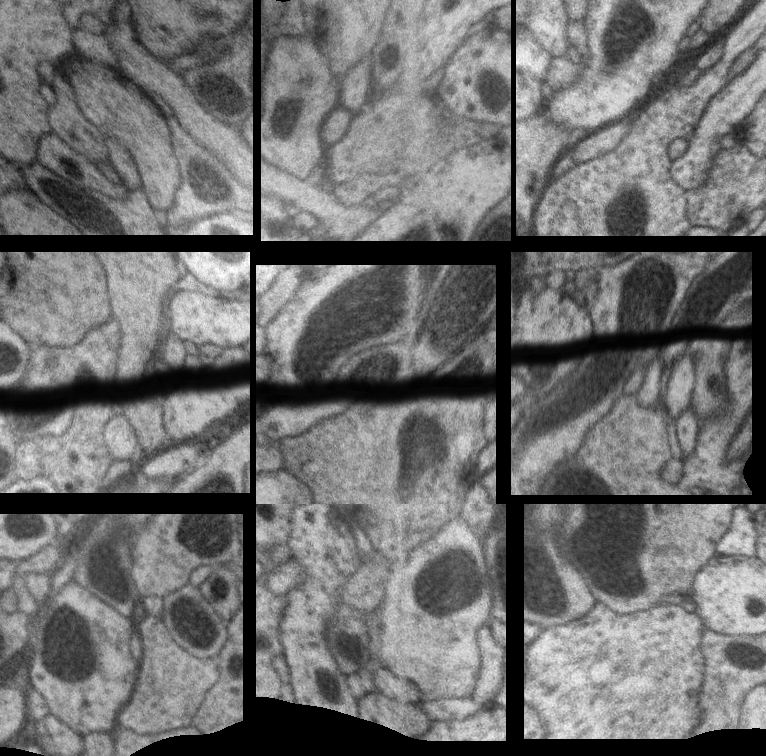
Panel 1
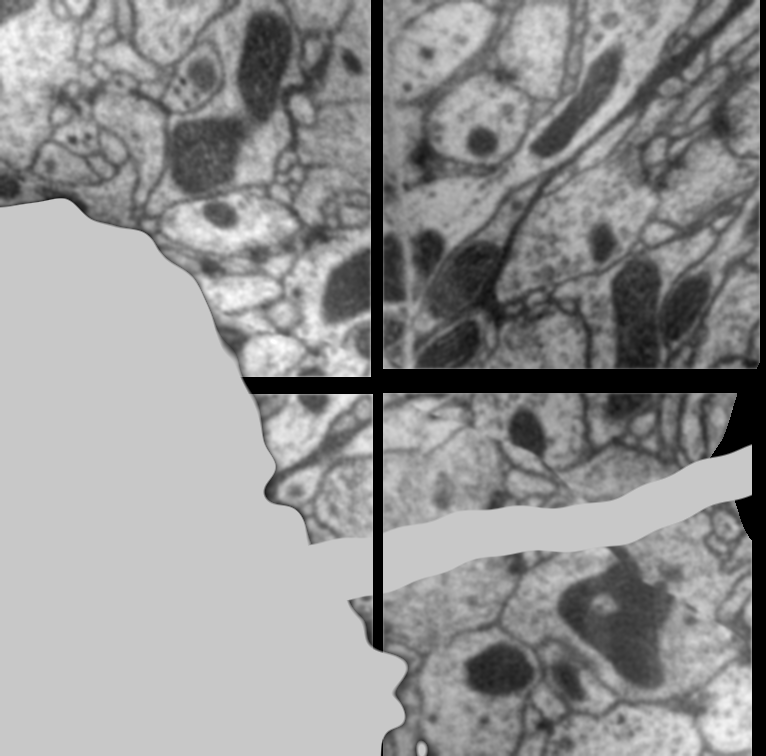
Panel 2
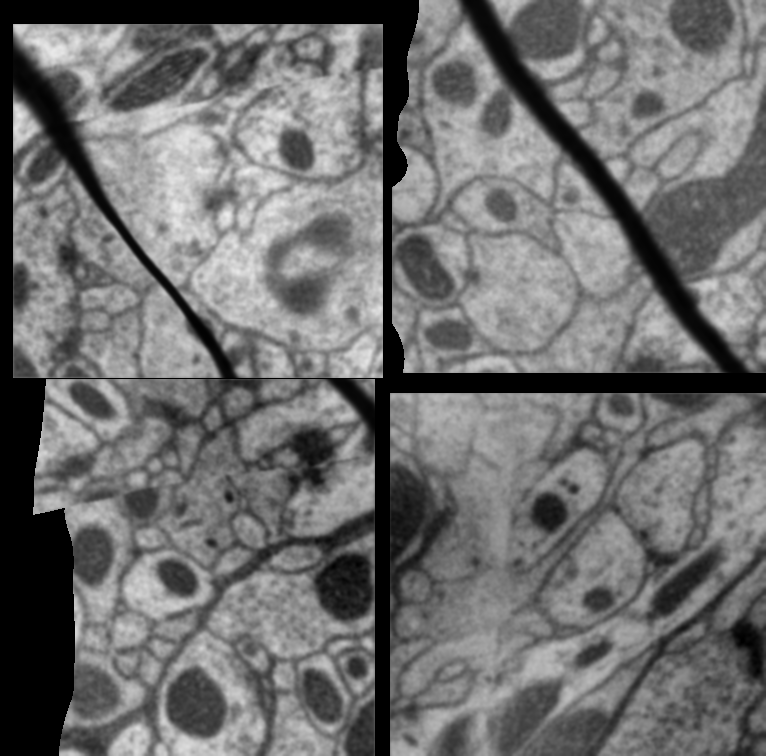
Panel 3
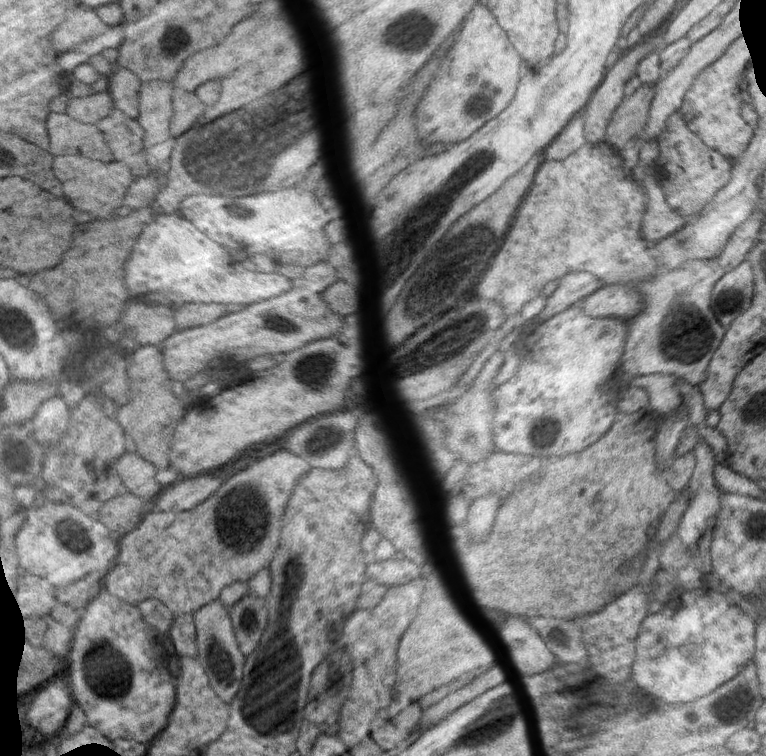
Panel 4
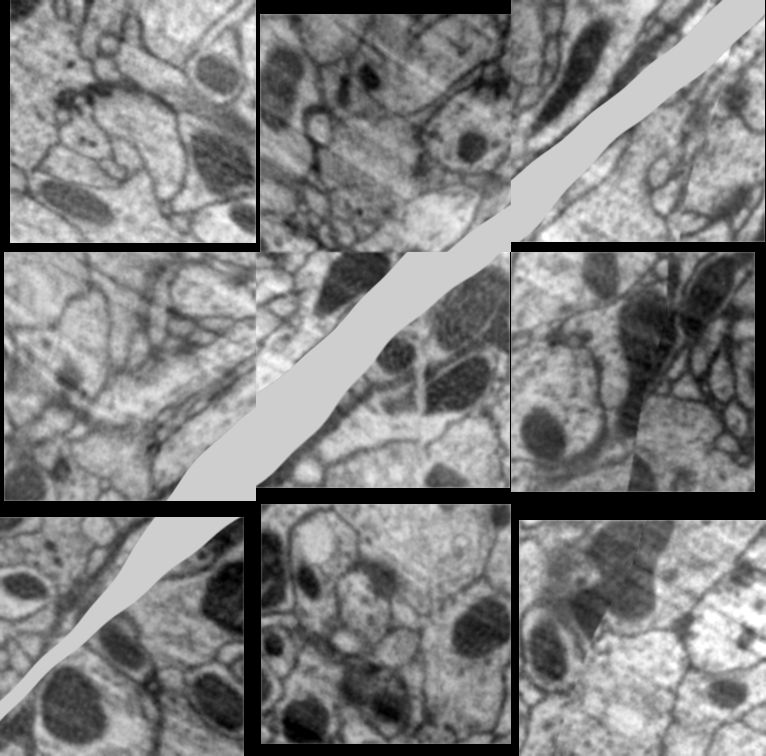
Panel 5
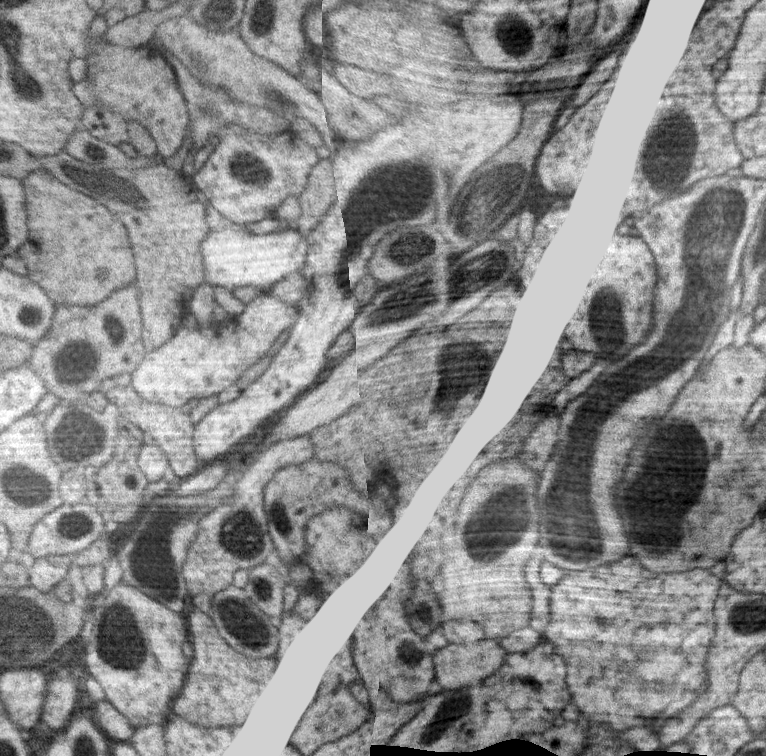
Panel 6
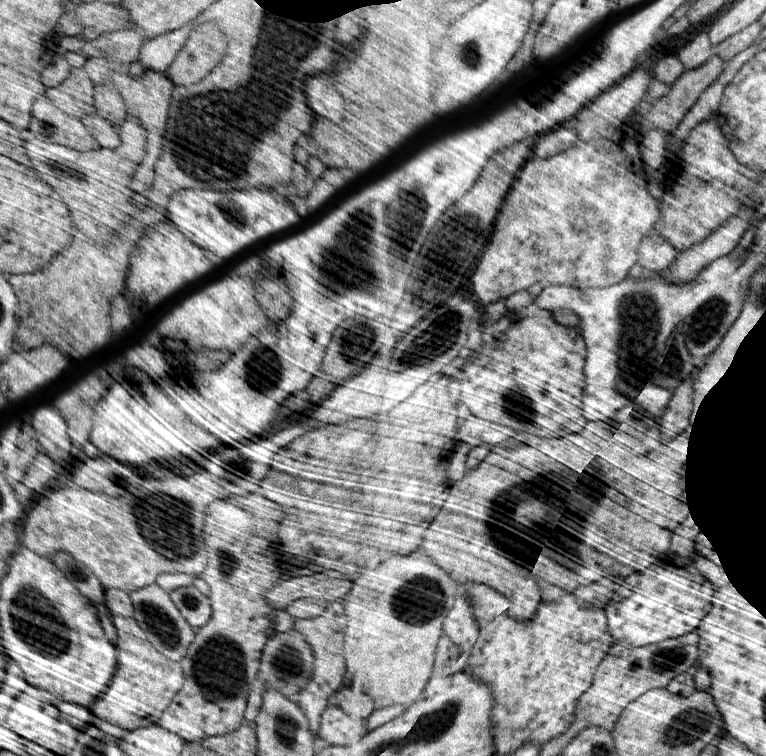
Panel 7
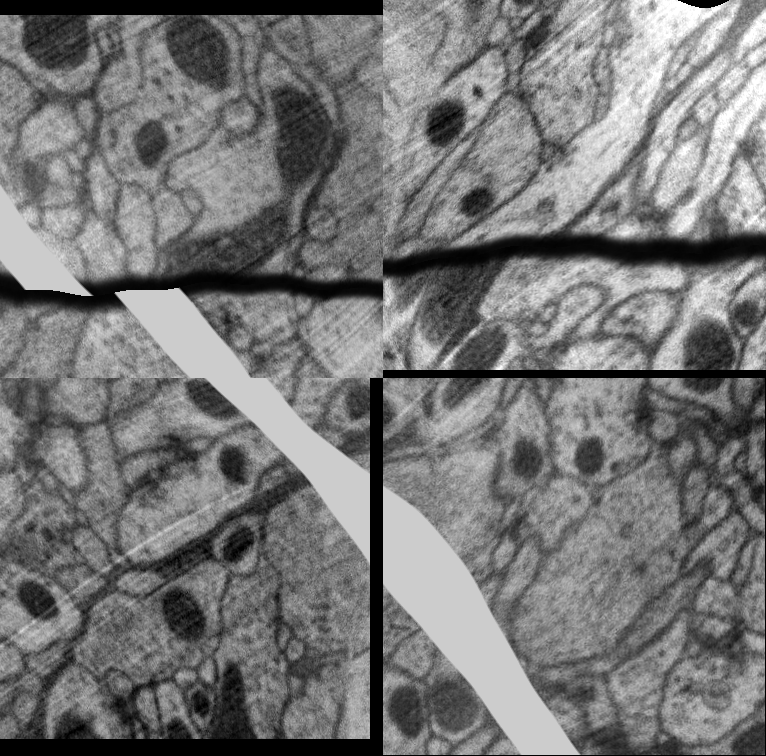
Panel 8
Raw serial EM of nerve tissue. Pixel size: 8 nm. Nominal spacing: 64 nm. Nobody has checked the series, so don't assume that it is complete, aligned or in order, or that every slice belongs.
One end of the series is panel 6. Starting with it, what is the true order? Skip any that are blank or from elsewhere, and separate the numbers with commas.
6, 1, 5, 2, 7, 3, 4, 8

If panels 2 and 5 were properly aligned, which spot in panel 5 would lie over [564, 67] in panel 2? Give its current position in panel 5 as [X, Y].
[548, 52]

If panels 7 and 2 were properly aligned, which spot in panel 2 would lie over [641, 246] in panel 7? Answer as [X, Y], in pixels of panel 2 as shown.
[637, 230]

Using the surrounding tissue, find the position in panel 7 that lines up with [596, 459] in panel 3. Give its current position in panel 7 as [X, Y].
[515, 5]

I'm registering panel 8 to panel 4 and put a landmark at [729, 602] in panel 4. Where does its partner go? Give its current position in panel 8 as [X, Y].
[756, 646]

